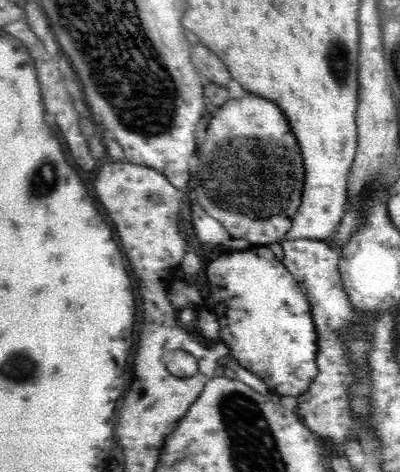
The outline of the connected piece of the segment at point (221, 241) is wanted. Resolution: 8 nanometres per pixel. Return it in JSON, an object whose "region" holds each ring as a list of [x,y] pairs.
{"region":[[[192,204],[192,223],[201,244],[218,247],[222,253],[256,247],[247,240],[234,238],[219,220],[212,218],[198,204]]]}

